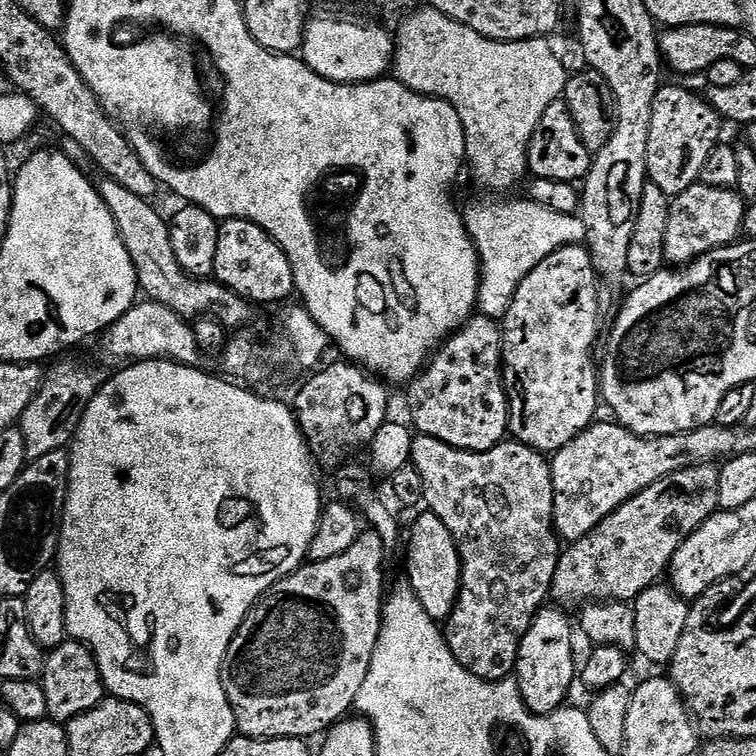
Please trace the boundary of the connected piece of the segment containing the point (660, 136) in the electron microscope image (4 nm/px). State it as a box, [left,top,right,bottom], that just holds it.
[646,85,722,198]

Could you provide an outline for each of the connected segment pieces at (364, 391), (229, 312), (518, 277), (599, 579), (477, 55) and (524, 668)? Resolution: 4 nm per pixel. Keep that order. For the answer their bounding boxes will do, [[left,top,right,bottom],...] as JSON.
[[294,362,389,469],[98,178,254,330],[463,198,586,321],[550,463,720,606],[391,6,569,192],[514,606,578,716]]

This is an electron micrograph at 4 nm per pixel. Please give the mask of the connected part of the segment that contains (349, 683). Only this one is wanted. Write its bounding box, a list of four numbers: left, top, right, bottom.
[220,530,386,740]

